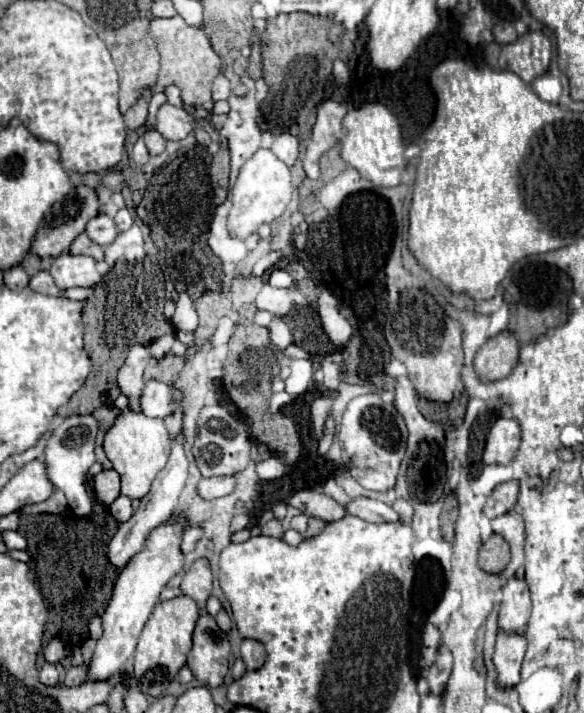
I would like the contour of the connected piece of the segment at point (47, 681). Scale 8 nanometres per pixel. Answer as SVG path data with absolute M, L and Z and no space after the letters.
M45 662L45 666L41 668L39 672L39 680L45 684L45 686L55 686L57 684L57 670L53 664Z

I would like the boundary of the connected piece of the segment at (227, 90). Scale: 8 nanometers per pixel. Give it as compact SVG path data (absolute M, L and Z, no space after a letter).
M219 76L213 82L213 100L227 100L231 96L231 82L225 76Z

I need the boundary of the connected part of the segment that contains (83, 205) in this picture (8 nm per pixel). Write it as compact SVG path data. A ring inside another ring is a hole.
M77 186L73 188L65 198L57 200L53 204L53 208L45 214L37 234L33 236L33 242L31 242L31 254L39 256L39 258L45 258L45 256L59 256L63 252L69 250L71 246L71 240L75 240L75 236L79 236L83 230L85 230L85 224L95 218L101 210L101 204L99 204L99 198L97 194L87 188L87 186Z

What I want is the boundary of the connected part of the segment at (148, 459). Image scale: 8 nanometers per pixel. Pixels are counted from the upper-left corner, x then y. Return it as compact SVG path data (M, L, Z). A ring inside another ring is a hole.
M125 408L115 416L113 426L103 438L103 450L113 464L113 470L121 476L121 494L127 498L143 498L155 476L167 464L171 452L171 438L161 418L149 418L143 412Z

